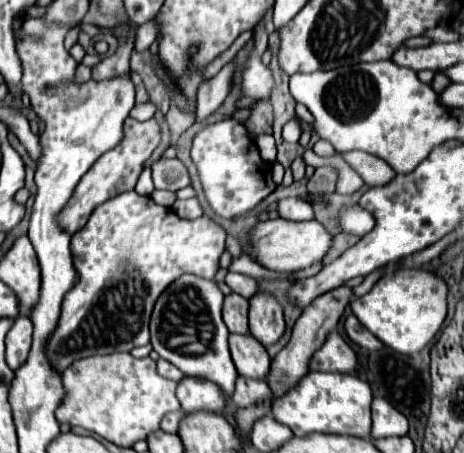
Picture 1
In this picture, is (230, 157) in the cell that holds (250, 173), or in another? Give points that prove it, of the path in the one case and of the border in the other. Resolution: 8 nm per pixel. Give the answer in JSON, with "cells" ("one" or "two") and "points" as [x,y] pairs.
{"cells":"one","points":[[238,174]]}

